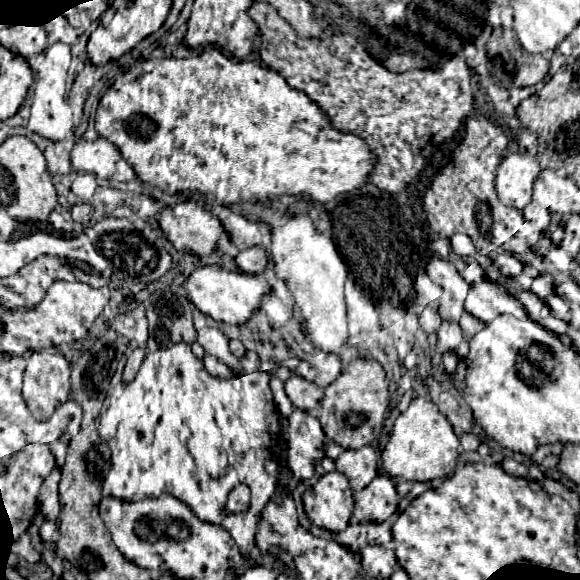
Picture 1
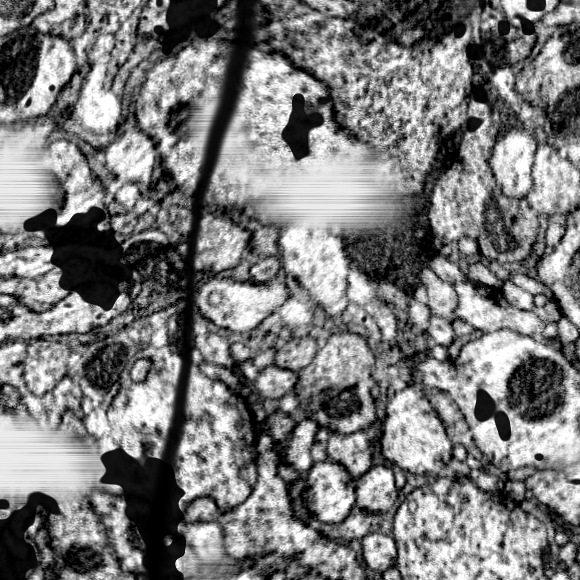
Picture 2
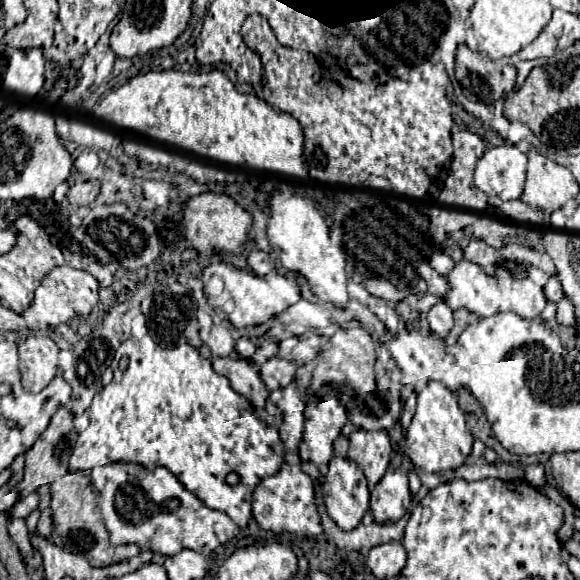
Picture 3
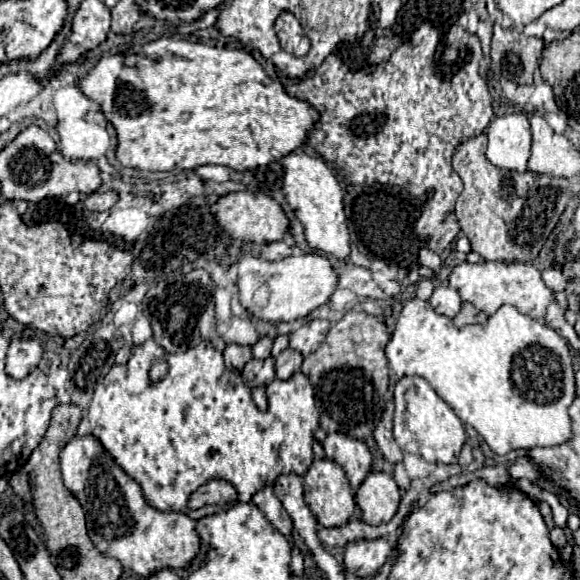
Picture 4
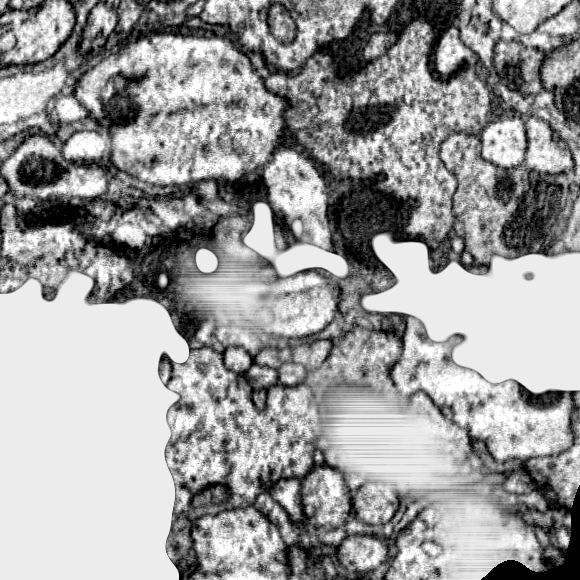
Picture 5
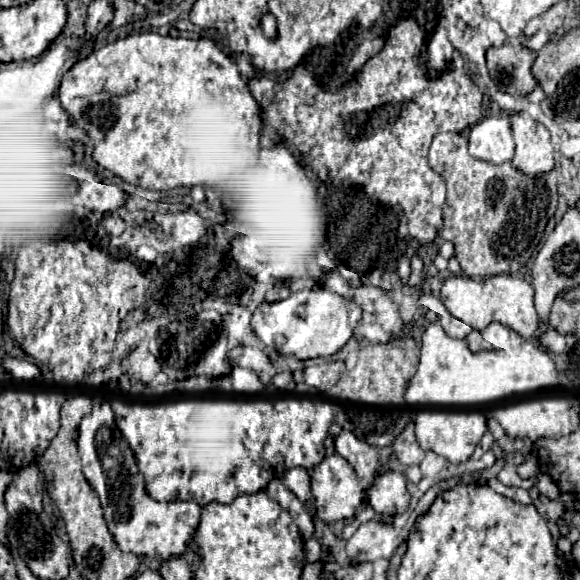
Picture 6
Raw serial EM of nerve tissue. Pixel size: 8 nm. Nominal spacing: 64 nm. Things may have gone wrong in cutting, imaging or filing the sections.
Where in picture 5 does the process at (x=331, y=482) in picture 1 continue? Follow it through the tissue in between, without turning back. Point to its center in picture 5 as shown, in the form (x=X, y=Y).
(x=327, y=502)

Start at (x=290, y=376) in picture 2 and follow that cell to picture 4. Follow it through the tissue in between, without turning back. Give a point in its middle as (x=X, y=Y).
(x=288, y=364)

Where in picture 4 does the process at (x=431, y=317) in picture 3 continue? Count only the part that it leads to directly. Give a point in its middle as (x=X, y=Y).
(x=446, y=301)

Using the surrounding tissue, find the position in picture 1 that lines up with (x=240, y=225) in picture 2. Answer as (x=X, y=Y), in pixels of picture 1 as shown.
(x=220, y=214)

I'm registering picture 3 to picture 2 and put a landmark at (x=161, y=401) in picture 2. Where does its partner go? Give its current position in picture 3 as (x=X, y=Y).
(x=141, y=388)

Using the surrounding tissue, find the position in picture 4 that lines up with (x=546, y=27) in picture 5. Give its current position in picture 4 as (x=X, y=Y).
(x=546, y=16)

